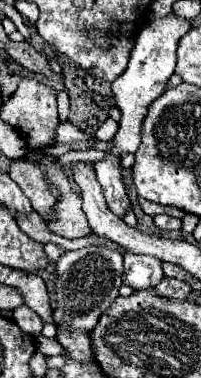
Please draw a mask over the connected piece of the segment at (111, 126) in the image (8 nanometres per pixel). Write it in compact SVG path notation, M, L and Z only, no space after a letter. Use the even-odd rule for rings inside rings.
M107 119L107 121L105 121L105 123L103 123L99 129L97 129L95 139L99 139L99 141L111 141L115 133L117 133L117 121Z

